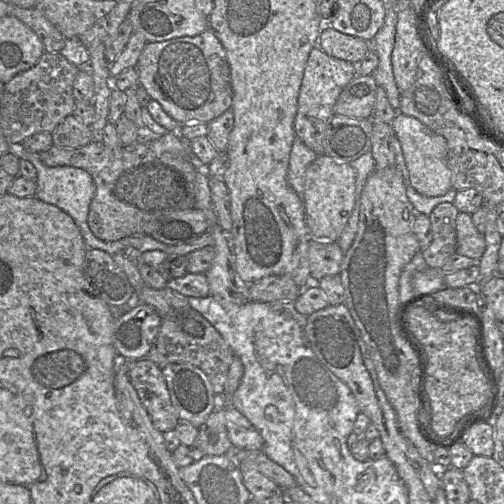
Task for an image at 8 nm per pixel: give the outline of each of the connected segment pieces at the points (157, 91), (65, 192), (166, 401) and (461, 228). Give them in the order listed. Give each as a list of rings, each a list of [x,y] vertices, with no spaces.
[[[210,30],[196,36],[147,42],[136,68],[139,86],[180,125],[209,123],[232,107],[233,91],[226,50]]]
[[[23,149],[16,150],[18,158],[28,160],[36,169],[36,195],[39,200],[52,204],[66,212],[75,221],[79,227],[85,244],[89,249],[99,249],[114,255],[118,252],[124,252],[127,247],[133,247],[141,253],[150,250],[166,251],[167,244],[155,240],[150,235],[133,235],[113,242],[106,242],[98,239],[91,231],[88,225],[88,214],[91,201],[95,195],[96,187],[92,176],[84,169],[72,166],[49,167],[45,165],[40,153],[31,153]]]
[[[143,358],[131,362],[128,376],[154,427],[162,433],[175,429],[179,417],[161,369]]]
[[[459,212],[456,220],[456,253],[480,259],[485,251],[484,234],[478,232],[470,214]]]

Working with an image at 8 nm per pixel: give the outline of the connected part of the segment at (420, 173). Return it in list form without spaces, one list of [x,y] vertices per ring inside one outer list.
[[[398,113],[391,122],[399,140],[412,187],[426,197],[438,197],[448,193],[452,187],[451,171],[447,163],[447,142],[418,119]]]

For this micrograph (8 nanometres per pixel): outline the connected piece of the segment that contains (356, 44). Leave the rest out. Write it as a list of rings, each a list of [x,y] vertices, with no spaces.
[[[324,25],[318,38],[318,47],[330,57],[354,63],[364,59],[370,50],[370,43]]]

